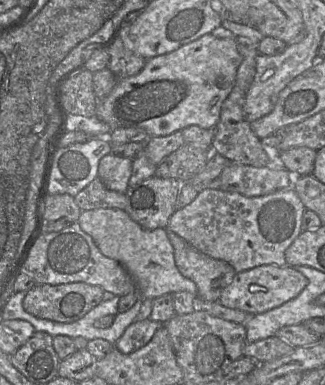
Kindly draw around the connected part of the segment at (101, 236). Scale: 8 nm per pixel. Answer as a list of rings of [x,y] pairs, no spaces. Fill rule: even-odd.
[[[110,208],[82,211],[77,222],[81,229],[92,237],[104,256],[117,261],[127,270],[143,299],[153,300],[164,294],[186,291],[195,296],[197,309],[212,316],[241,324],[251,316],[245,311],[225,307],[218,301],[208,302],[197,297],[196,284],[184,277],[176,267],[173,247],[166,229],[145,229],[132,220],[125,210]]]

